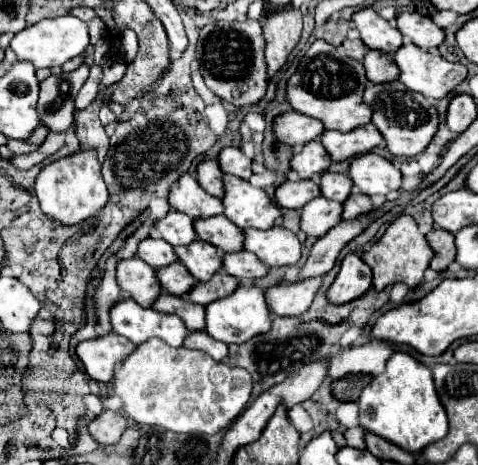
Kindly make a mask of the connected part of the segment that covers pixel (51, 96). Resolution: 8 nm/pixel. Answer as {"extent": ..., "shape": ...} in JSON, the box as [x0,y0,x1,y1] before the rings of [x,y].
{"extent":[37,65,89,133],"shape":[[[81,65],[75,71],[69,73],[59,73],[59,75],[51,75],[45,81],[39,83],[39,101],[37,101],[37,113],[41,115],[41,125],[47,127],[53,133],[61,133],[67,127],[73,125],[73,111],[75,111],[75,97],[81,89],[81,85],[85,83],[89,75],[89,67]]]}

